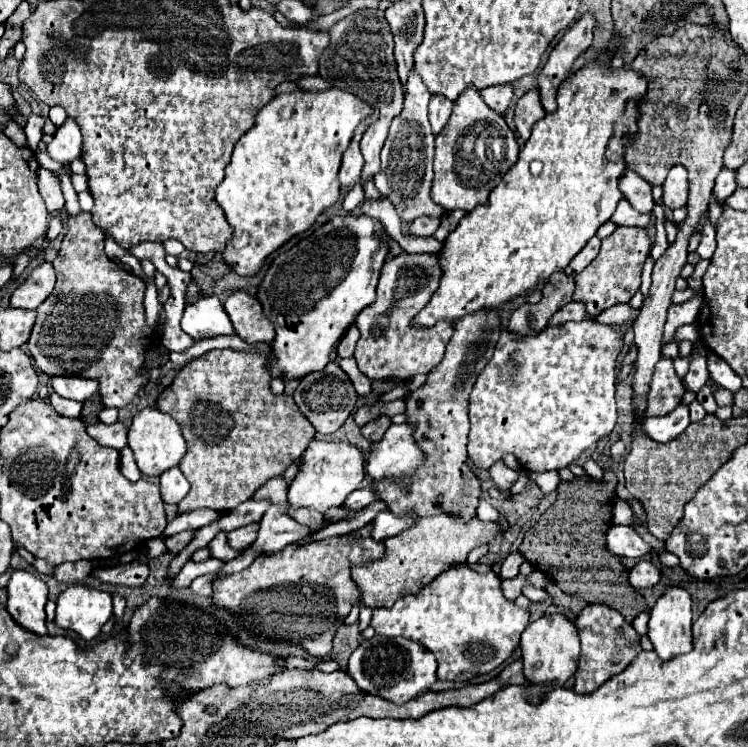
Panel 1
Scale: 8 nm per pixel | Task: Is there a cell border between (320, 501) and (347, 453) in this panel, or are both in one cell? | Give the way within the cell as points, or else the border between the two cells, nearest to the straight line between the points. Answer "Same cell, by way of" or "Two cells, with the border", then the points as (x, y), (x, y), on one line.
Same cell, by way of (327, 486)

